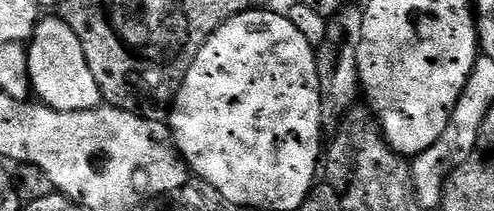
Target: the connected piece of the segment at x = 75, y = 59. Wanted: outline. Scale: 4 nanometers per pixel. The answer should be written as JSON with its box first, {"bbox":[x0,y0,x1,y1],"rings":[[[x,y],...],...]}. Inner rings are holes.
{"bbox":[27,17,103,111],"rings":[[[43,17],[37,23],[27,51],[28,74],[31,77],[33,93],[43,105],[56,111],[95,110],[101,105],[103,98],[97,80],[86,64],[81,41],[63,17]]]}

